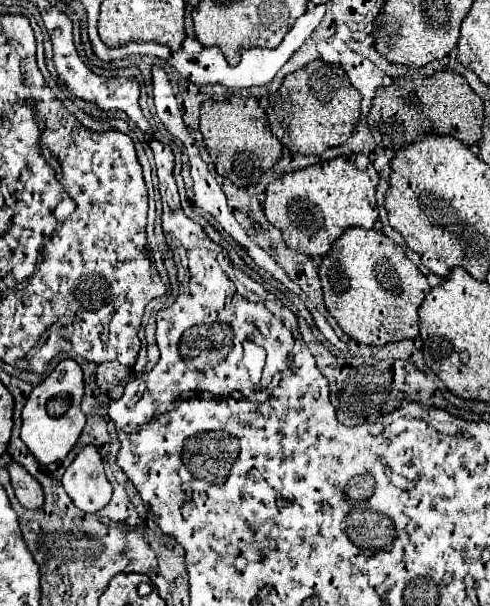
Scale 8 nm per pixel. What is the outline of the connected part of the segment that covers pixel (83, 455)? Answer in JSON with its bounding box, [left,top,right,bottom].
[61,445,111,513]

